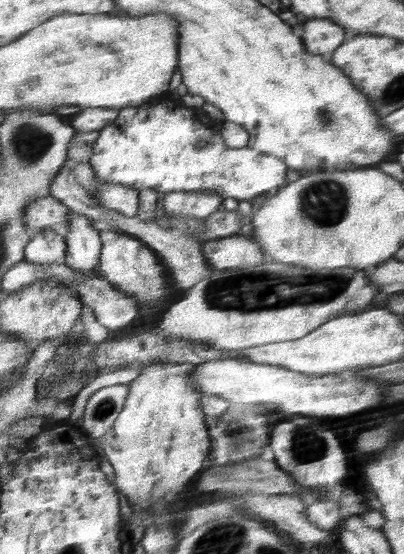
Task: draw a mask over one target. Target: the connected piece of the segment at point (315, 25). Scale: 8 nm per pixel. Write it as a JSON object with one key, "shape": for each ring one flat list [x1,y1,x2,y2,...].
{"shape":[[311,20,305,32,305,44,313,54,327,54,335,52,345,44,347,30,333,20]]}

